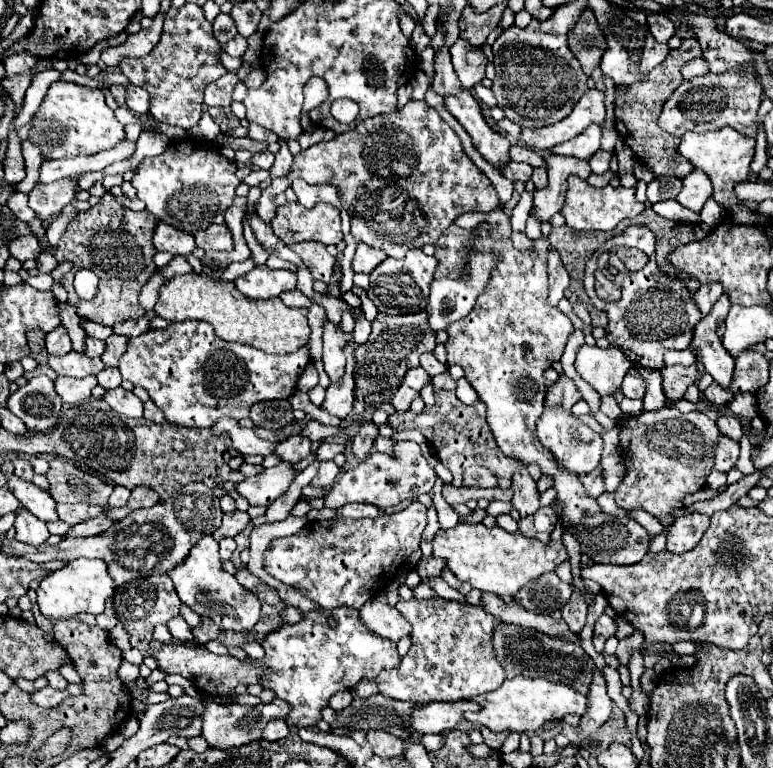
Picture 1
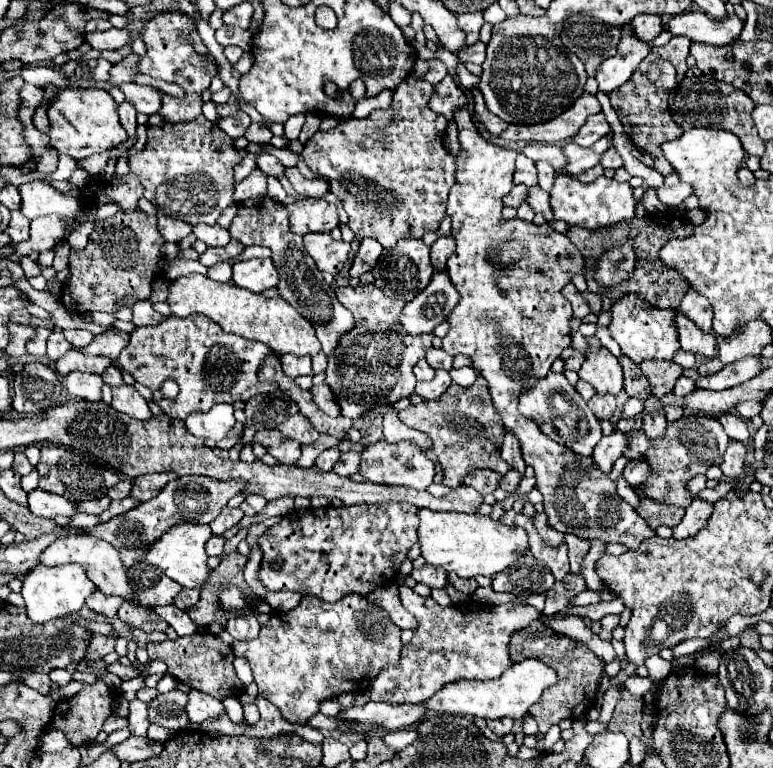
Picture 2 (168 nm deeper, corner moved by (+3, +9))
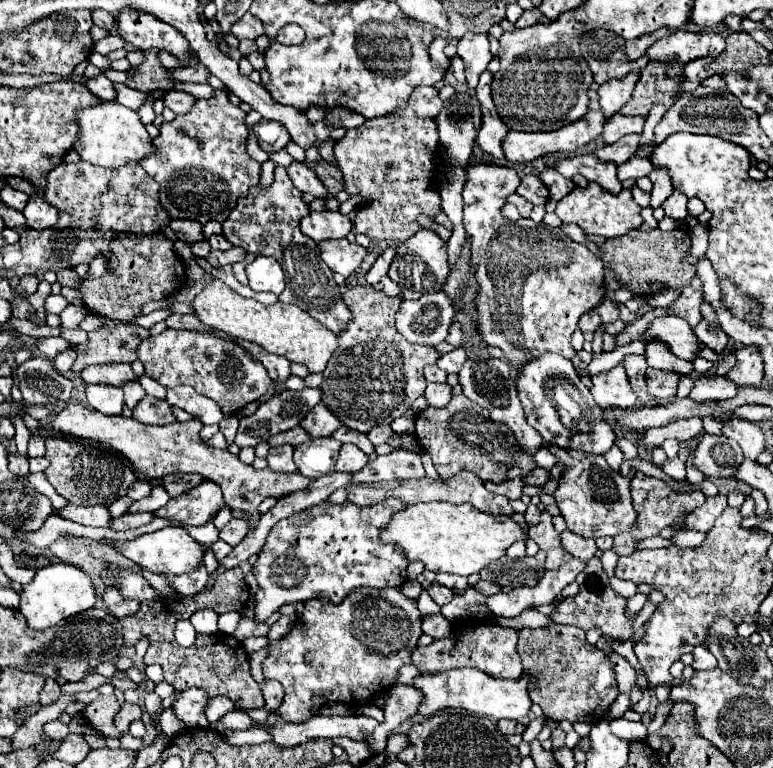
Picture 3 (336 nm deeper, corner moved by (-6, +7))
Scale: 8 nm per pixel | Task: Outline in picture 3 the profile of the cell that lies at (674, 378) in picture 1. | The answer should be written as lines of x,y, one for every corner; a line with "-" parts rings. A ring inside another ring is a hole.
646,369
648,379
648,393
658,399
666,399
676,395
680,375
672,371
658,371
658,369

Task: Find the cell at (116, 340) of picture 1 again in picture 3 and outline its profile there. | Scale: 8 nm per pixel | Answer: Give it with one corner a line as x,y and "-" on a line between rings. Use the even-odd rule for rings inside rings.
106,321
98,331
88,333
88,343
76,345
76,363
74,373
82,371
88,365
98,363
134,363
136,349
150,333
144,327
122,321

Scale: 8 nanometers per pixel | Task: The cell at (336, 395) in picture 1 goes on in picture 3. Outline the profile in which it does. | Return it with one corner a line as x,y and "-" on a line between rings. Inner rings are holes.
320,401
310,413
308,417
300,423
306,433
310,433
312,437
330,437
342,423
340,419
336,419
336,415
332,415
332,411
328,411
328,407

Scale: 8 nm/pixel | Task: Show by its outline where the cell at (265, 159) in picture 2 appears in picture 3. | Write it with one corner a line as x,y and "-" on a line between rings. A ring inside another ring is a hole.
284,167
274,169
274,183
268,189
252,187
252,191
240,199
240,203
230,211
228,221
224,221
224,237
236,245
256,255
274,257
284,269
286,289
280,293
280,301
296,303
304,307
318,323
340,335
348,329
352,311
342,299
342,293
332,277
330,267
320,259
316,241
300,231
300,219
310,213
308,205
300,199
302,193
292,185

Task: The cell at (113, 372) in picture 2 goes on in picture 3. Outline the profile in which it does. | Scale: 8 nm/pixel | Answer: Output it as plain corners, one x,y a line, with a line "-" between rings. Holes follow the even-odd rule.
128,381
128,383
122,385
122,389
124,389
124,401
126,401
126,405
128,405
130,409
146,395
138,381

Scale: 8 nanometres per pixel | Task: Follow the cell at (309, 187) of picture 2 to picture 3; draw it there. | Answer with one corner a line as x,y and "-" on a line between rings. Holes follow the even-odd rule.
294,161
294,163
288,167
288,175
290,175
292,183
296,185
296,189
300,189
302,193
312,193
312,195
318,197
318,199
328,197
326,187
320,183
320,179
314,175
314,171
308,169
306,165

